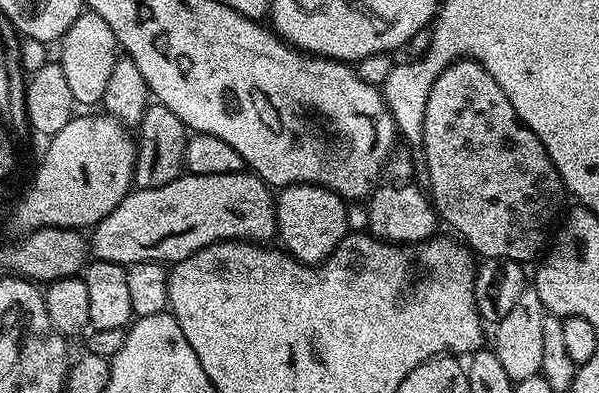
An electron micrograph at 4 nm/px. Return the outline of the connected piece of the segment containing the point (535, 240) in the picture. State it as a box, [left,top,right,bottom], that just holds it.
[423,59,566,261]

